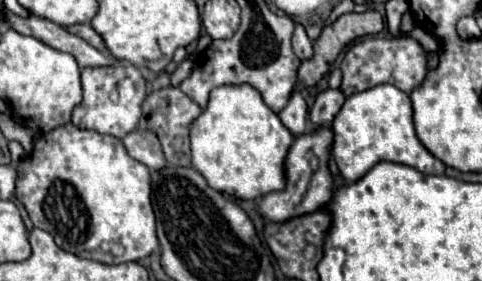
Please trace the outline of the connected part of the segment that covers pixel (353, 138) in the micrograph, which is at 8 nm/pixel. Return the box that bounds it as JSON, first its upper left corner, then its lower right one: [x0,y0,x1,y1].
[331,84,445,182]

